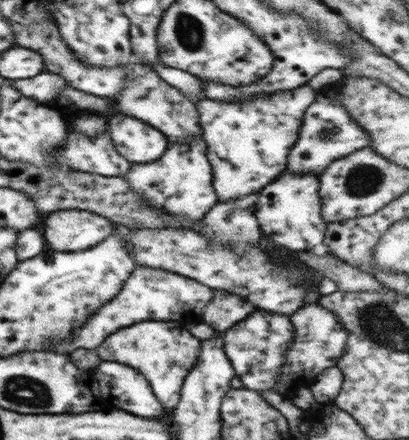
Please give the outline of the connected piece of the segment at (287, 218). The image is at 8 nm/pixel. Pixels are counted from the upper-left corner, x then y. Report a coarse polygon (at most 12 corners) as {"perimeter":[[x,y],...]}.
{"perimeter":[[281,173],[258,192],[262,236],[291,251],[324,243],[319,180]]}

